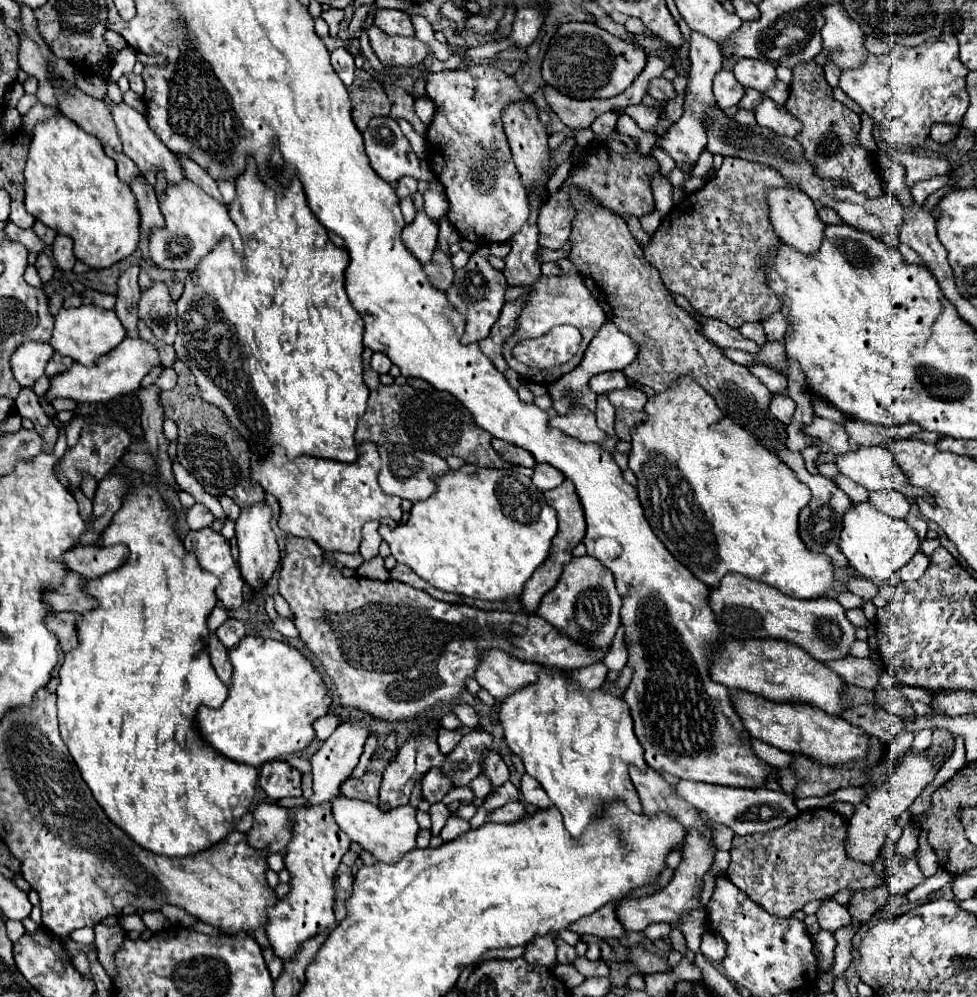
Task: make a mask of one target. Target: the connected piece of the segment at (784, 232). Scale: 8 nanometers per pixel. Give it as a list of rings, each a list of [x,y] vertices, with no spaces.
[[[780,187],[780,189],[768,189],[768,207],[770,207],[770,221],[776,231],[776,235],[792,245],[796,251],[802,253],[814,253],[818,251],[822,243],[822,233],[824,233],[824,223],[818,219],[816,205],[812,199],[802,193],[796,187]]]

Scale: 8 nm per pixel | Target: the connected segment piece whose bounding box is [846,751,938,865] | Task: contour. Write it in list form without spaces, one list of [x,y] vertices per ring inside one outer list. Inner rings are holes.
[[[926,751],[912,755],[906,753],[902,759],[902,765],[892,773],[890,781],[878,789],[872,789],[864,803],[856,805],[854,817],[848,821],[848,841],[846,841],[846,853],[864,864],[872,865],[884,845],[888,829],[894,825],[898,815],[910,807],[910,803],[922,793],[922,789],[934,779],[938,773],[936,763],[928,757]]]

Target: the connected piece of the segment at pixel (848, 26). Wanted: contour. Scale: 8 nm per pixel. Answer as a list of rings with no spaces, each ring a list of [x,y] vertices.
[[[828,5],[828,9],[824,9],[824,19],[826,19],[826,25],[822,29],[822,41],[824,41],[824,49],[830,51],[828,61],[836,63],[840,69],[860,67],[868,57],[868,51],[864,49],[864,33],[858,27],[858,23],[848,17],[842,5]]]

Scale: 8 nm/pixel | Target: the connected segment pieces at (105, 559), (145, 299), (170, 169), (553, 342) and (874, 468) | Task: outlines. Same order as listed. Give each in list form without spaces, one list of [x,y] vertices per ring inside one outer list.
[[[76,545],[64,553],[64,565],[68,565],[68,571],[80,573],[84,579],[96,579],[108,571],[114,571],[126,561],[126,557],[128,551],[124,545]]]
[[[152,283],[150,289],[142,291],[140,299],[140,319],[152,329],[156,339],[172,345],[176,337],[176,305],[170,299],[168,287],[164,283]]]
[[[104,95],[102,101],[112,109],[112,119],[116,121],[118,137],[120,137],[120,141],[122,141],[122,151],[136,163],[136,167],[138,167],[142,173],[148,173],[148,171],[158,173],[160,169],[164,169],[166,181],[178,183],[178,181],[184,179],[184,173],[182,173],[182,169],[180,169],[180,161],[176,159],[176,155],[174,155],[172,151],[168,151],[168,147],[164,147],[164,143],[156,137],[156,133],[152,133],[152,129],[150,129],[148,123],[146,123],[146,117],[144,117],[142,113],[138,113],[136,109],[132,109],[132,107],[126,105],[124,101],[122,101],[122,103],[114,103],[108,95]]]
[[[558,325],[544,337],[524,339],[514,345],[512,355],[528,367],[550,369],[570,361],[580,347],[580,331],[572,325]]]
[[[860,447],[854,453],[844,453],[834,459],[838,471],[868,491],[888,489],[888,479],[904,479],[904,473],[896,461],[896,457],[878,447]]]

